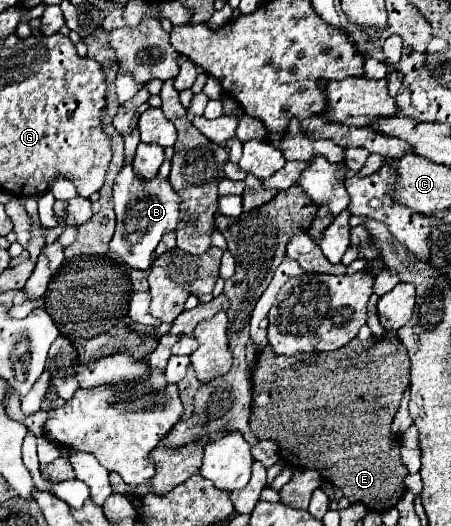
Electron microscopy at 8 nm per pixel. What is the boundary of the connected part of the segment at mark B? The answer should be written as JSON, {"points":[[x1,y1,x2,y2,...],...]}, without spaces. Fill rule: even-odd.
{"points":[[123,163,121,171,117,173,115,185,113,185,113,201,115,201,115,213,117,213,117,231,109,243,111,251,119,253,123,263,127,263,133,269,149,269,153,263,153,253,165,233,173,233,183,219,185,223,195,223,197,217,191,213,181,215,179,203,181,197,171,187,169,179,155,177,155,179,143,179,133,171,133,163]]}

